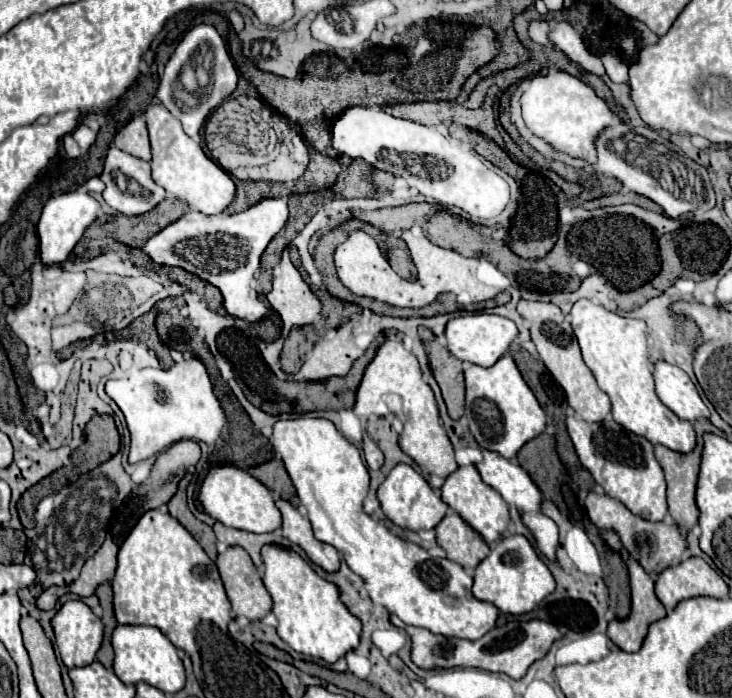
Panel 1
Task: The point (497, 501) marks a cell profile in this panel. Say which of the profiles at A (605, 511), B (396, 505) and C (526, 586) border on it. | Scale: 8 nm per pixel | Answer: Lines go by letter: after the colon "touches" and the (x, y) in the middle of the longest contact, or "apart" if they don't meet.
A: apart
B: touches (443, 500)
C: touches (499, 540)

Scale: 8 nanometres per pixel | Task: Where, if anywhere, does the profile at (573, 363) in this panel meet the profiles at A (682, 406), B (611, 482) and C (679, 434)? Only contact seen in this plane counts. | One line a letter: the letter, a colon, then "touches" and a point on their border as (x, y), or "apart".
A: apart
B: touches (587, 420)
C: touches (589, 367)

